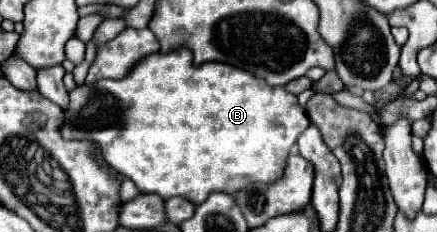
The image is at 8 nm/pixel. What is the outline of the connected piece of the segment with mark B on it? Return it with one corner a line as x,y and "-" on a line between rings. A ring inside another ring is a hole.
179,47
171,53
155,53
149,55
147,59
141,59
139,65
133,67
133,71
125,77
125,79
103,79
97,81
93,85
79,85
75,87
71,93
71,103
69,109
65,111
65,121
61,125
61,135
65,139
87,139
87,141
97,141
103,149
103,157
105,161
123,177
129,177
141,193
157,193
163,199
181,195
187,197
189,201
193,201
195,205
203,203
209,193
213,191
223,191
223,193
237,193
239,189
245,189
251,183
273,183
283,175
285,163
287,163
287,155
291,145
295,145
297,137
309,127
309,117
305,113
305,109
297,103
297,97
289,91
285,91
285,87
271,87
265,81
259,81
259,77
255,77
253,73
247,73
245,69
227,65
227,63
203,63
203,65
193,65
191,61
191,51
187,47

